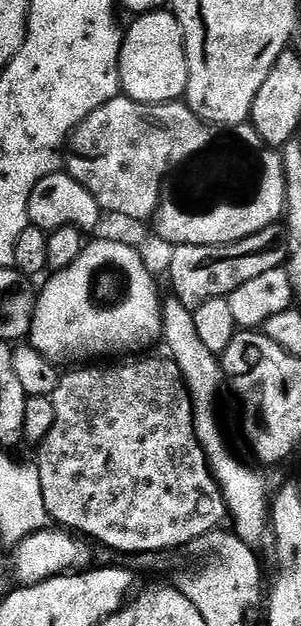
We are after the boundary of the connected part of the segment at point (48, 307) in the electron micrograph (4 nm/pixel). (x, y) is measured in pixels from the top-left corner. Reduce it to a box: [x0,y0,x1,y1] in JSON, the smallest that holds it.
[28,238,163,364]

